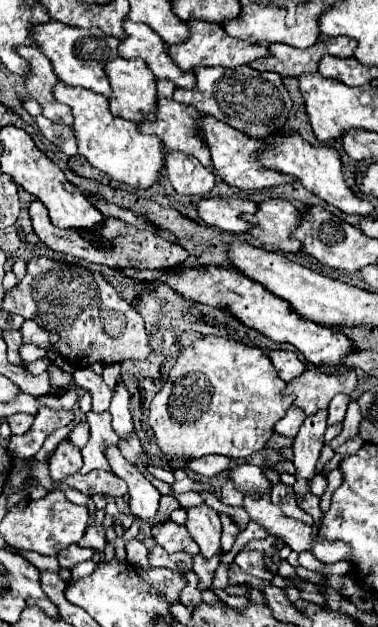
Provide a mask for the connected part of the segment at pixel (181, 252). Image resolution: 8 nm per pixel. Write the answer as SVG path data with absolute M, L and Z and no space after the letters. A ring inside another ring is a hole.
M32 201L30 203L30 219L32 219L32 227L36 231L36 235L52 249L58 253L66 253L72 255L76 259L86 259L90 263L98 263L98 265L106 265L110 269L170 269L176 267L180 263L186 261L188 251L184 247L180 247L174 241L168 241L156 233L150 231L138 231L134 225L128 225L120 219L114 217L106 217L102 219L102 223L98 223L96 229L84 229L84 231L76 231L76 229L58 229L52 225L48 211L44 207L42 201Z

